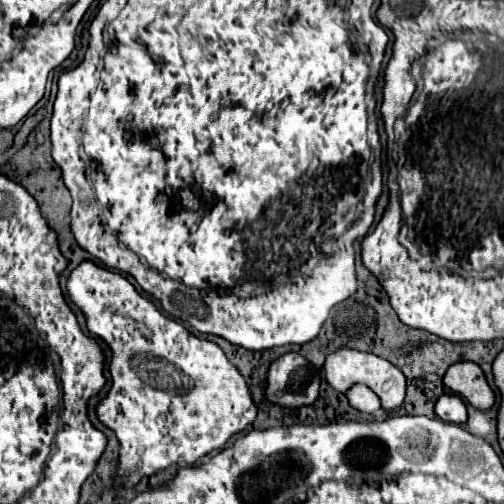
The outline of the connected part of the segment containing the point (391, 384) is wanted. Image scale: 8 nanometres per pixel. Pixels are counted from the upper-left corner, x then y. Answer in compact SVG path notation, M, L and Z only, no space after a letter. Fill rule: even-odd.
M344 347L344 349L338 349L336 353L326 357L324 373L326 373L328 383L340 393L346 393L354 385L370 387L372 391L376 391L376 395L380 397L382 409L386 409L386 411L398 409L404 403L404 397L406 397L406 377L404 377L404 373L396 365L392 365L390 361L386 361L386 359L378 357L378 355L362 353L362 351Z

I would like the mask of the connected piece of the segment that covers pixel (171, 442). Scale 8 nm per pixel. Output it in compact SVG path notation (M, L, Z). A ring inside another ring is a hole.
M82 261L70 273L66 289L72 303L82 311L90 335L100 337L112 351L112 387L96 405L96 415L102 425L116 433L120 443L118 467L112 473L116 487L134 487L144 477L152 477L170 465L194 465L210 451L222 449L232 435L256 421L258 407L252 399L250 385L228 361L224 351L216 343L192 335L174 319L164 317L126 277L102 269L92 261Z

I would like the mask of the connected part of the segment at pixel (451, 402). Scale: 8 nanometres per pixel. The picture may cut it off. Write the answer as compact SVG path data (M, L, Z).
M442 395L442 397L436 401L436 415L438 415L442 421L456 423L456 425L466 423L466 419L468 419L468 415L466 415L466 405L464 405L464 401L462 401L458 395Z

